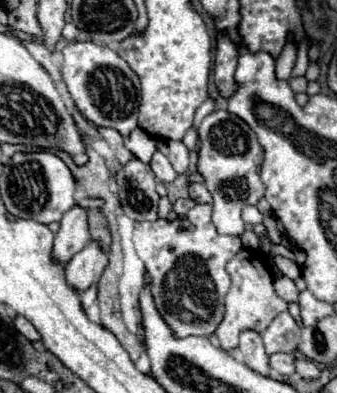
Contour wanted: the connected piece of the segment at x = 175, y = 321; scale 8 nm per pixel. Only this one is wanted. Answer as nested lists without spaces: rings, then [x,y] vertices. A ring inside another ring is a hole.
[[[197,204],[189,210],[189,214],[177,222],[155,220],[155,222],[137,222],[133,230],[133,244],[137,256],[145,262],[145,276],[153,280],[153,298],[157,310],[163,320],[177,332],[177,336],[185,338],[191,334],[211,336],[221,322],[225,312],[225,294],[229,290],[229,274],[225,272],[225,264],[243,248],[241,238],[237,236],[221,236],[211,222],[211,204]]]

